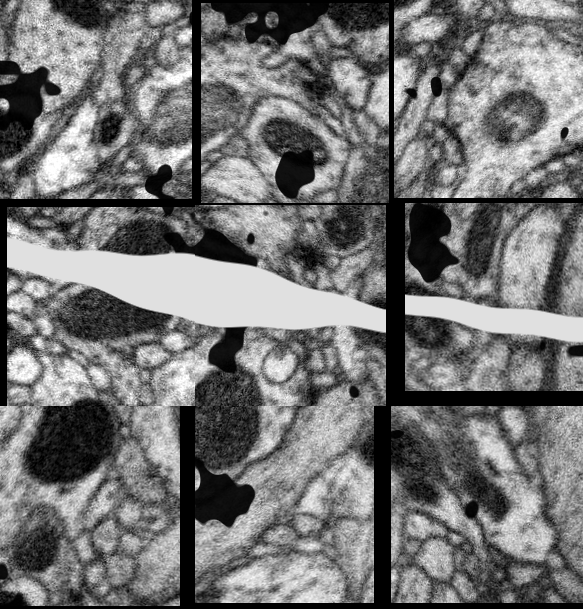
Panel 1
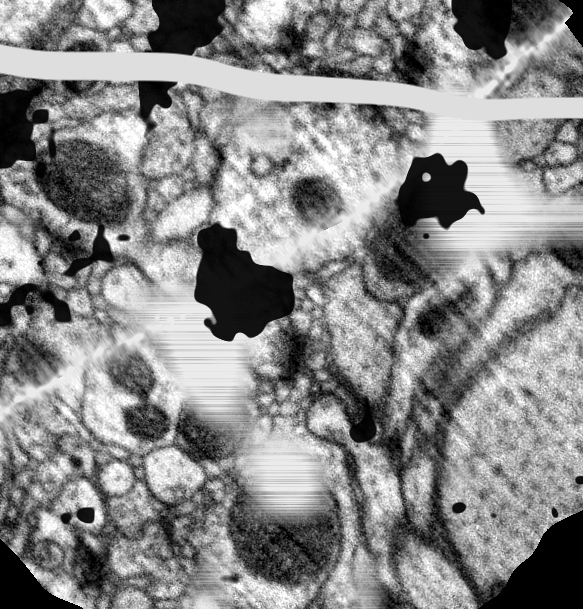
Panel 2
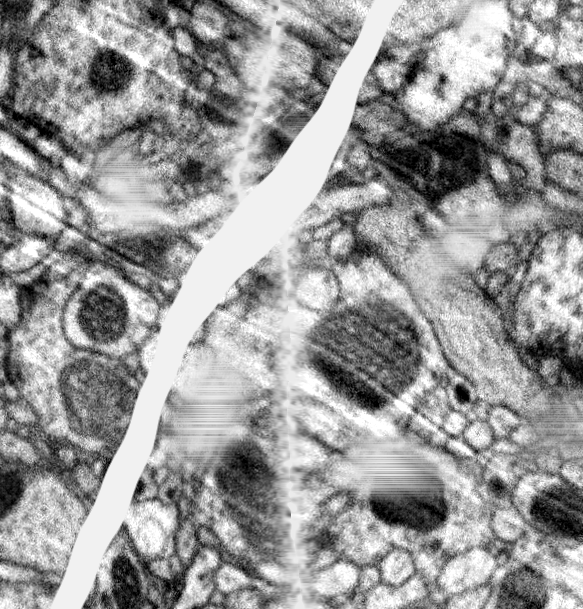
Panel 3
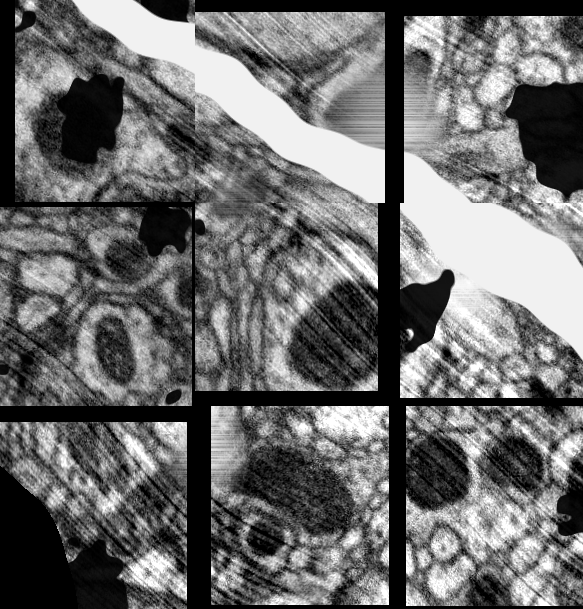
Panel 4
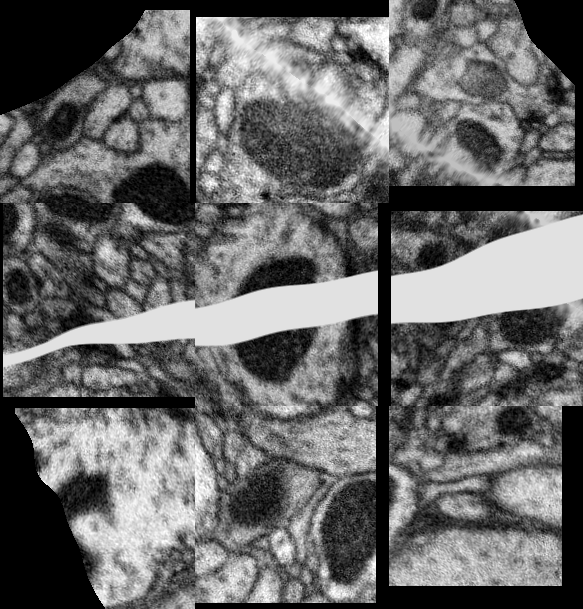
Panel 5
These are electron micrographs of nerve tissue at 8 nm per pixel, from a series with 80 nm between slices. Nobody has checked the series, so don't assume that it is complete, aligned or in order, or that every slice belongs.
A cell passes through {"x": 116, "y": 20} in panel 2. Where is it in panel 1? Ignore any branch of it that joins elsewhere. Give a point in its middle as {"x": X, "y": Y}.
{"x": 23, "y": 366}

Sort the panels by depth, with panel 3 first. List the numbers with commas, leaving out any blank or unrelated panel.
3, 1, 4, 5, 2

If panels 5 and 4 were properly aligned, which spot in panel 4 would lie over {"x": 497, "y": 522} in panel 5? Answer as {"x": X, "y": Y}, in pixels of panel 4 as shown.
{"x": 239, "y": 52}

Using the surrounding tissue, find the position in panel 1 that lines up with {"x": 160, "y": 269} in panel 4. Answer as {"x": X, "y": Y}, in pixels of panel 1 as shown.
{"x": 363, "y": 223}

